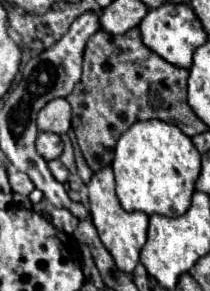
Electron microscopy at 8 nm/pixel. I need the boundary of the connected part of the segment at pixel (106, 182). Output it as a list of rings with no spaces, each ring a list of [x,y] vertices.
[[[102,167],[100,171],[96,171],[92,175],[92,181],[88,183],[88,211],[92,215],[94,227],[100,233],[102,243],[106,245],[106,249],[112,253],[118,269],[124,269],[126,273],[132,273],[132,269],[136,267],[138,259],[140,259],[140,249],[146,243],[146,231],[148,231],[148,215],[142,211],[124,211],[116,191],[114,191],[114,173],[112,167]]]

